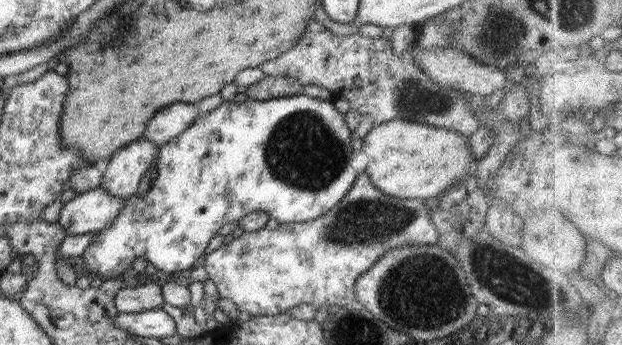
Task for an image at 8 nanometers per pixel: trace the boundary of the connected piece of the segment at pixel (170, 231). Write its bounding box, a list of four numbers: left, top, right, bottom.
[79,95,359,279]

